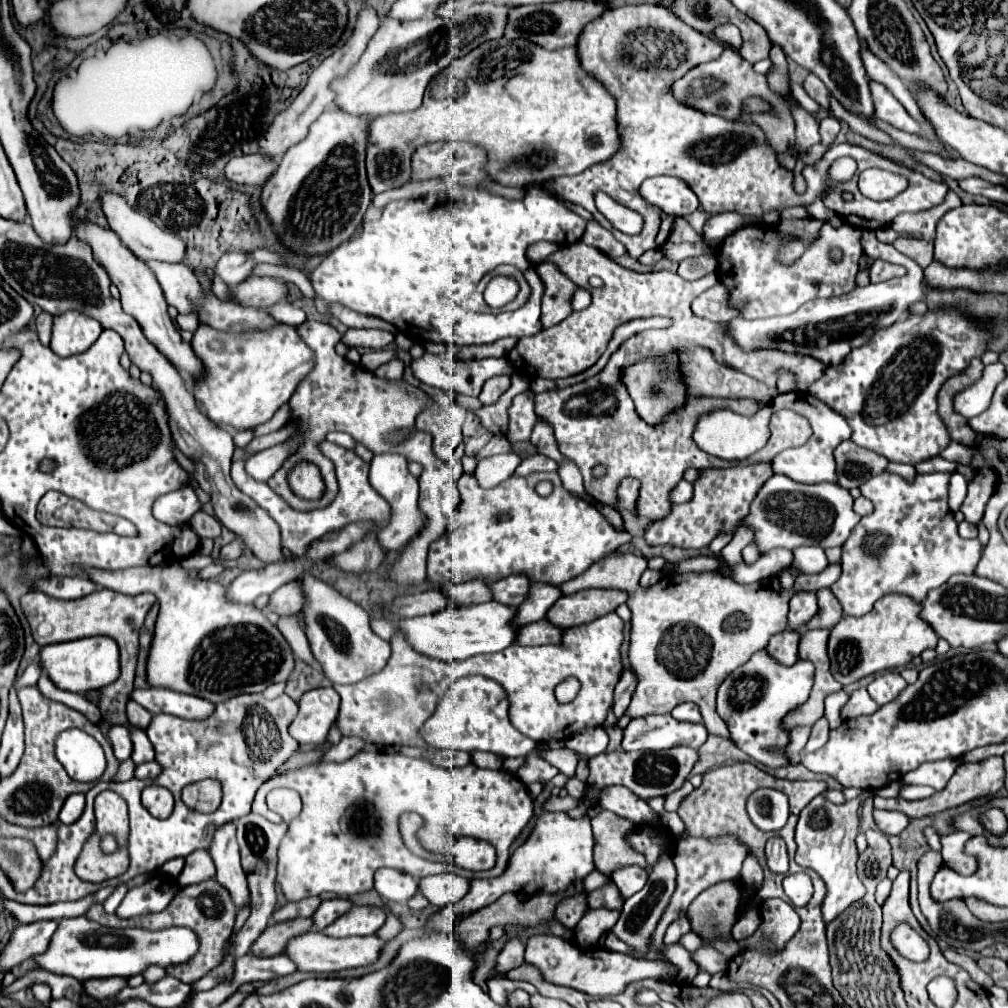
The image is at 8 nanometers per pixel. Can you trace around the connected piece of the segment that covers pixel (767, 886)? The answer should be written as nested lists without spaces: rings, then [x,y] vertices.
[[[738,762],[738,764],[732,764],[732,766],[720,766],[716,770],[710,770],[702,776],[702,786],[696,788],[686,800],[684,800],[684,806],[680,806],[678,814],[680,818],[686,822],[686,836],[694,836],[694,838],[718,838],[718,836],[736,836],[744,846],[748,846],[748,852],[752,856],[758,858],[760,866],[764,868],[764,878],[762,888],[757,892],[762,900],[768,898],[783,898],[783,900],[790,902],[789,898],[784,893],[782,888],[782,881],[784,880],[784,874],[772,874],[768,868],[766,868],[766,862],[764,862],[764,844],[766,840],[770,838],[770,832],[762,832],[760,828],[756,828],[752,824],[752,820],[748,820],[748,814],[746,814],[746,800],[748,800],[748,790],[744,790],[740,794],[740,788],[738,786],[744,786],[748,788],[748,782],[762,782],[762,786],[770,786],[774,790],[780,790],[788,796],[790,800],[790,812],[796,814],[796,812],[802,812],[802,808],[806,806],[806,800],[812,800],[814,796],[818,796],[826,784],[824,782],[790,782],[790,780],[778,780],[762,770],[758,770],[754,764],[748,764],[748,762]]]

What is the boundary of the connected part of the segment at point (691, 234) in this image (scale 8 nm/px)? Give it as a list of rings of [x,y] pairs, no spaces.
[[[676,218],[672,224],[672,232],[670,232],[670,242],[702,242],[704,236],[698,234],[688,222],[686,218]]]

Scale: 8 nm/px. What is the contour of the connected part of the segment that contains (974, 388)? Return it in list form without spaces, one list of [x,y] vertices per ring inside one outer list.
[[[1002,362],[984,366],[982,378],[972,382],[972,386],[968,386],[956,394],[954,410],[964,418],[972,418],[972,416],[978,416],[980,412],[984,412],[988,408],[988,402],[996,390],[998,382],[1004,376],[1006,376],[1006,370],[1004,370]]]

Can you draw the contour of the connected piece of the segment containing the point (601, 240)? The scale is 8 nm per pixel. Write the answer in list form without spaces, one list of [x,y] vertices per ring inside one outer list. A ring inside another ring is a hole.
[[[590,220],[588,222],[586,232],[582,236],[582,242],[588,244],[588,246],[592,246],[592,248],[598,248],[600,252],[608,254],[610,258],[616,258],[616,256],[626,254],[626,248],[606,228],[602,228],[596,220]]]

